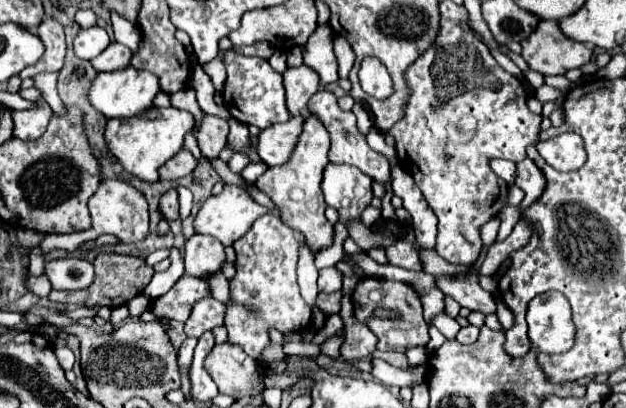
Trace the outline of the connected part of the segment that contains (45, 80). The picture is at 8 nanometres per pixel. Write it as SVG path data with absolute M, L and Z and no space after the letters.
M59 72L40 73L36 74L32 80L34 80L34 88L36 88L36 90L40 90L42 98L44 98L44 100L46 100L46 102L52 106L54 114L56 114L56 116L62 116L62 112L64 112L64 104L62 104L60 96L58 96L58 76Z

